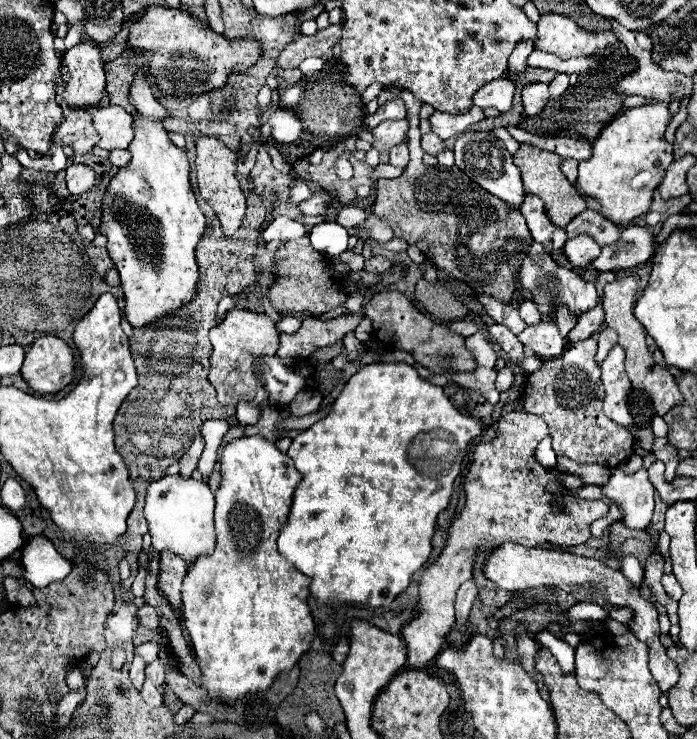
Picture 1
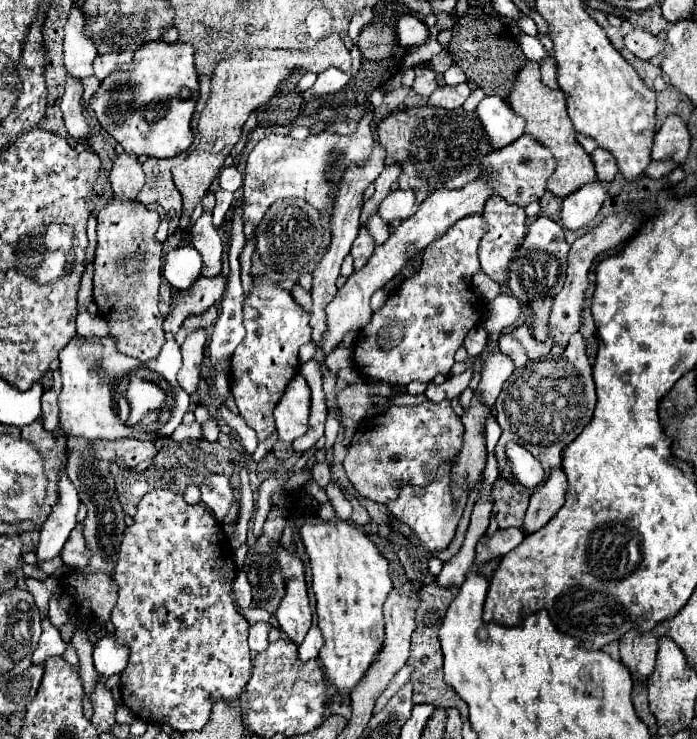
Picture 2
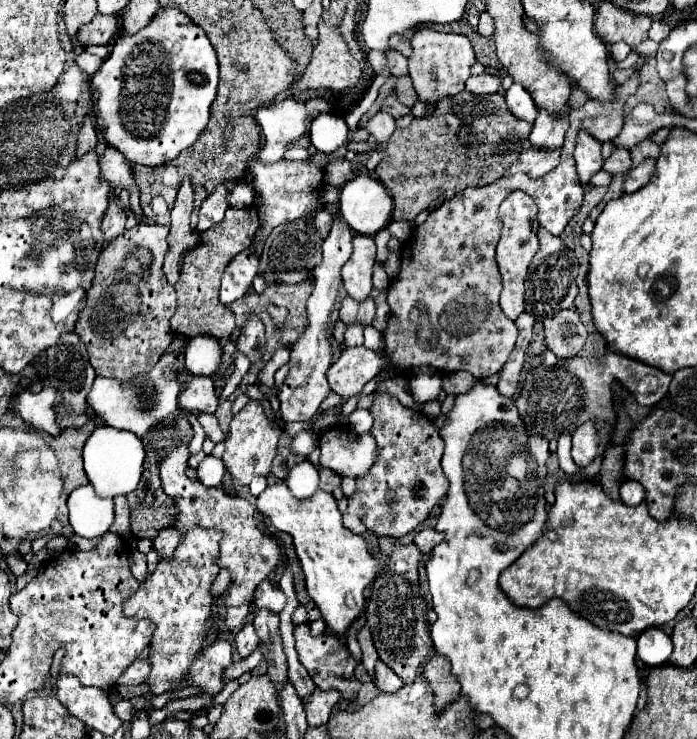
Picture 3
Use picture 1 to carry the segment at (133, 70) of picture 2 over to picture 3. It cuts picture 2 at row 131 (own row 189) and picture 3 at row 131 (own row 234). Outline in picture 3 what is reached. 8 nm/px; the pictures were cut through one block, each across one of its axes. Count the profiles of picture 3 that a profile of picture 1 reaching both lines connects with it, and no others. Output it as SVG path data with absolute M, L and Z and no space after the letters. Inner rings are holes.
M164 6L154 14L146 28L136 34L122 34L114 42L110 56L92 76L92 90L96 92L96 124L104 130L108 144L120 150L130 162L162 166L172 162L182 150L192 146L204 132L210 118L210 104L216 98L216 88L218 60L206 32L178 8Z

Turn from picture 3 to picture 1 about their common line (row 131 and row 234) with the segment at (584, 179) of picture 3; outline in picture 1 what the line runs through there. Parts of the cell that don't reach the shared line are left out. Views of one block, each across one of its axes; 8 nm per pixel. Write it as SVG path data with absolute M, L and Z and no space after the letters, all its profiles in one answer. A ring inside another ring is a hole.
M580 234L580 236L568 240L568 244L564 246L564 254L572 266L584 268L600 256L600 246L596 242L592 242L590 236Z

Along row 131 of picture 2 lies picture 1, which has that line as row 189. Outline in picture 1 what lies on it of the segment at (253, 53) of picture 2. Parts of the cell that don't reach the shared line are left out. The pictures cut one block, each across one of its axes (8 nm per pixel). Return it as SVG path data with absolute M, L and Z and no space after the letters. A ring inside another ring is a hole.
M200 138L196 142L196 152L198 152L198 156L196 156L196 172L198 172L200 196L216 212L224 234L232 236L242 226L242 220L244 220L244 214L246 214L246 198L244 198L244 194L240 190L240 184L238 184L238 178L236 178L238 156L232 154L216 138Z

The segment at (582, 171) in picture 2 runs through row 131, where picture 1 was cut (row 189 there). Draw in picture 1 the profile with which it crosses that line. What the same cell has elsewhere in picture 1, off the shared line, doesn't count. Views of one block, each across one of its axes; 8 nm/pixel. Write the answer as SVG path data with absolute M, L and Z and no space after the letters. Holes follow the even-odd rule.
M522 144L520 150L512 156L514 164L520 168L522 172L522 180L524 180L524 190L532 196L538 196L544 202L544 210L546 216L558 226L558 228L566 228L566 224L578 216L580 212L586 210L586 202L584 198L576 192L576 188L566 180L566 176L560 170L560 156L556 156L554 152L544 152L538 150L534 146Z

